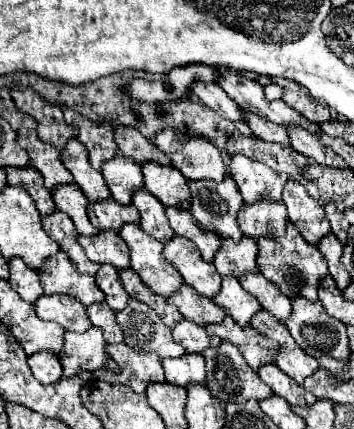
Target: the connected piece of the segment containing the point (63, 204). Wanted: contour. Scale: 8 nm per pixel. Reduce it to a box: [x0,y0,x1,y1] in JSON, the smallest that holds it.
[53,184,99,236]

